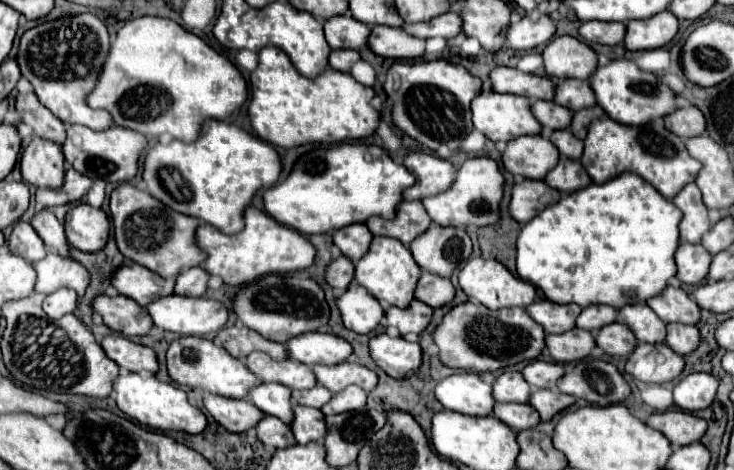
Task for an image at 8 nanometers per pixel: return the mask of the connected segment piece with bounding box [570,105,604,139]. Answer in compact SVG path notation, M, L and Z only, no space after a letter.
M594 105L594 107L586 107L586 109L580 109L572 115L572 123L570 123L570 131L574 133L574 137L578 139L584 139L586 137L586 129L590 125L590 121L594 121L596 117L602 117L604 111Z

